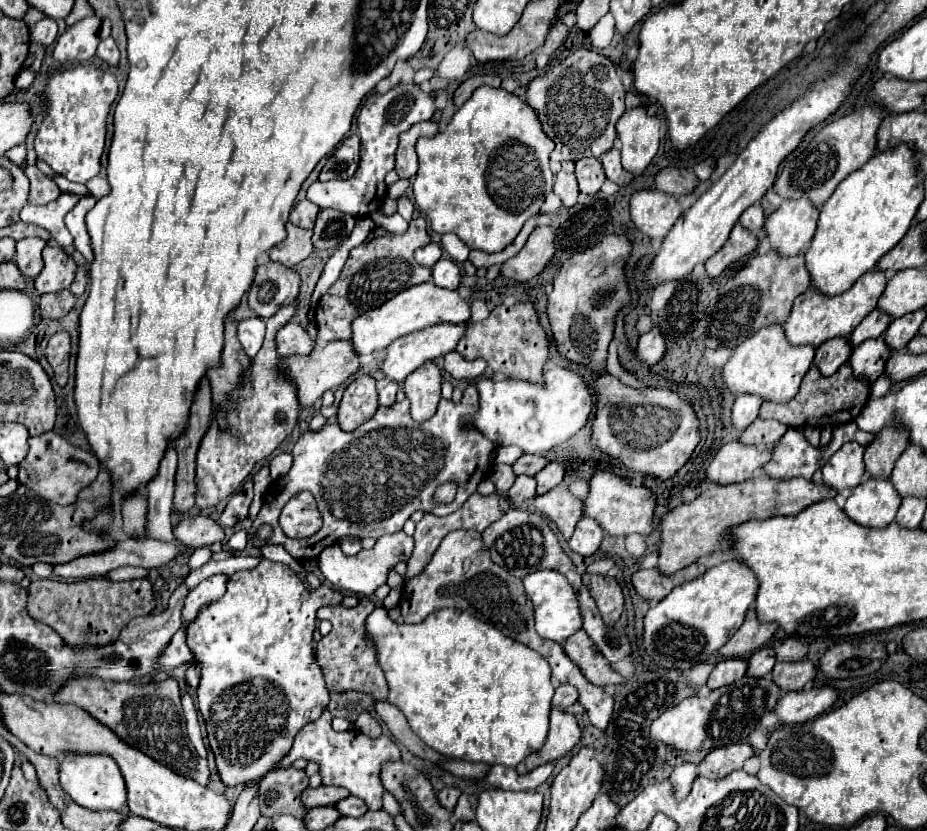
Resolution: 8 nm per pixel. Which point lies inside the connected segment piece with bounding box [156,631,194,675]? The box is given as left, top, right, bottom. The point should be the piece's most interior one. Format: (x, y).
(176, 653)

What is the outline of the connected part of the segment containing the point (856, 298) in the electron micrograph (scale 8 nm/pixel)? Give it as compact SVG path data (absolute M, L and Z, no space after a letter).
M868 271L862 275L844 295L836 297L822 297L814 287L808 287L792 305L788 321L784 323L784 333L790 345L812 345L820 347L824 341L834 337L848 337L856 325L876 307L878 297L886 287L886 277L882 271Z

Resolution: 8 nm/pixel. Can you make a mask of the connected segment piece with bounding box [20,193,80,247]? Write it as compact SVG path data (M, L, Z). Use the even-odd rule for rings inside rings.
M62 193L56 201L42 205L42 207L40 205L24 205L20 211L20 219L46 229L52 235L52 239L56 241L56 245L70 247L72 235L68 233L68 229L64 225L64 217L78 203L78 199L80 197L74 193Z

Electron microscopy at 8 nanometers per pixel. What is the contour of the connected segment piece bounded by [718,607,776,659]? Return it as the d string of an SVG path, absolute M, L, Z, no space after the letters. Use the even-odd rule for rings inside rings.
M754 607L748 609L746 619L742 623L742 627L734 633L734 637L730 637L730 641L726 645L722 645L718 649L718 655L724 659L748 659L752 653L756 653L764 643L768 643L776 633L776 625L774 623L758 623Z

